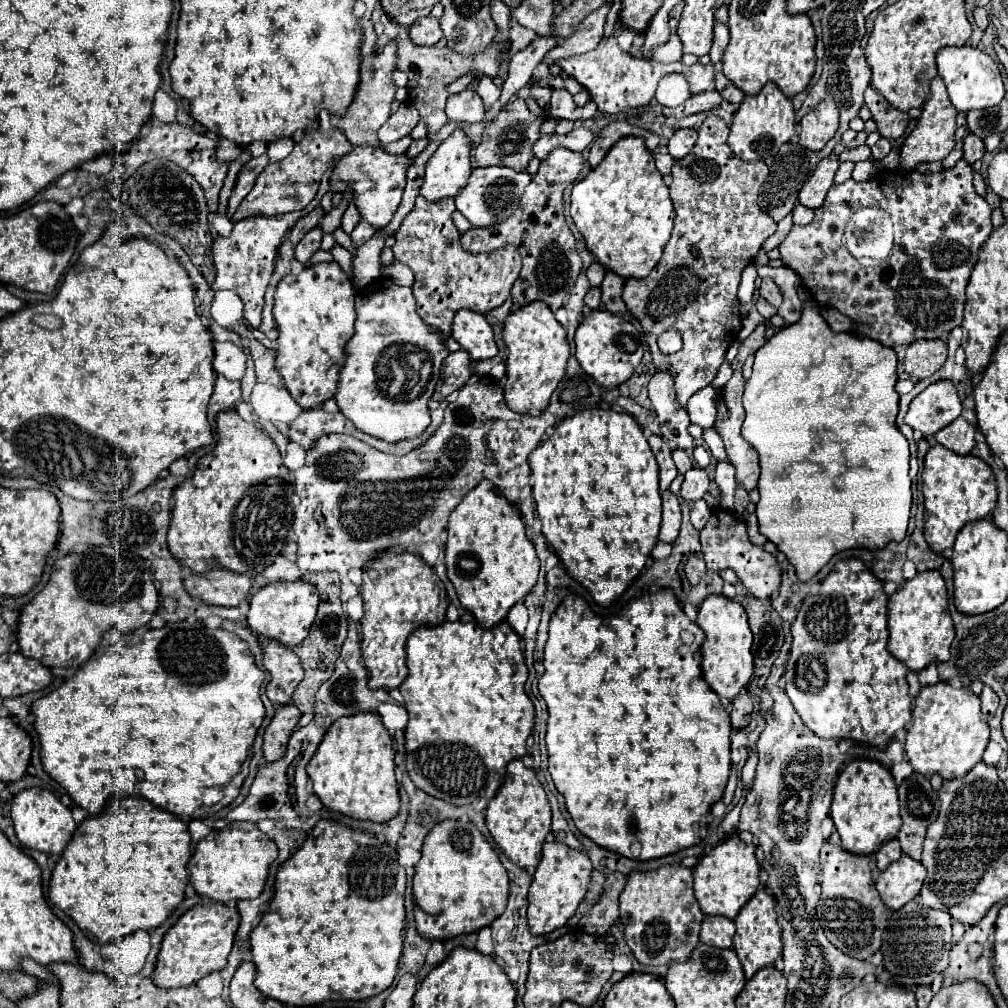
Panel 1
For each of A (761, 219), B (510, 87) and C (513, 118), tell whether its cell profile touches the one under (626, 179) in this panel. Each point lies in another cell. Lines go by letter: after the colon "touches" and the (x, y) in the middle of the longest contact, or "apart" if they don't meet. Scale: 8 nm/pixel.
A: touches (665, 244)
B: apart
C: apart

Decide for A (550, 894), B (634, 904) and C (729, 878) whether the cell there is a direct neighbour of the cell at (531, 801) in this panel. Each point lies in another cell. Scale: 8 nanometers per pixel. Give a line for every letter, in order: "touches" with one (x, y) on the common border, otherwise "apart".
A: touches (541, 854)
B: apart
C: apart

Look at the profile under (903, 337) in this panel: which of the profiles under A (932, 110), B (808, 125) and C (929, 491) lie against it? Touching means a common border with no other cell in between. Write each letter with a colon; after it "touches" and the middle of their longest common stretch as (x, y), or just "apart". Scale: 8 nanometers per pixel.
A: touches (906, 169)
B: apart
C: apart

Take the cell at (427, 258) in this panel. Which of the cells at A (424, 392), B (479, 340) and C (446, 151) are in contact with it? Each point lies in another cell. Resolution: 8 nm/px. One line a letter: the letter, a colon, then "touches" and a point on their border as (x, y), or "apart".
A: touches (417, 310)
B: touches (458, 311)
C: touches (435, 201)

